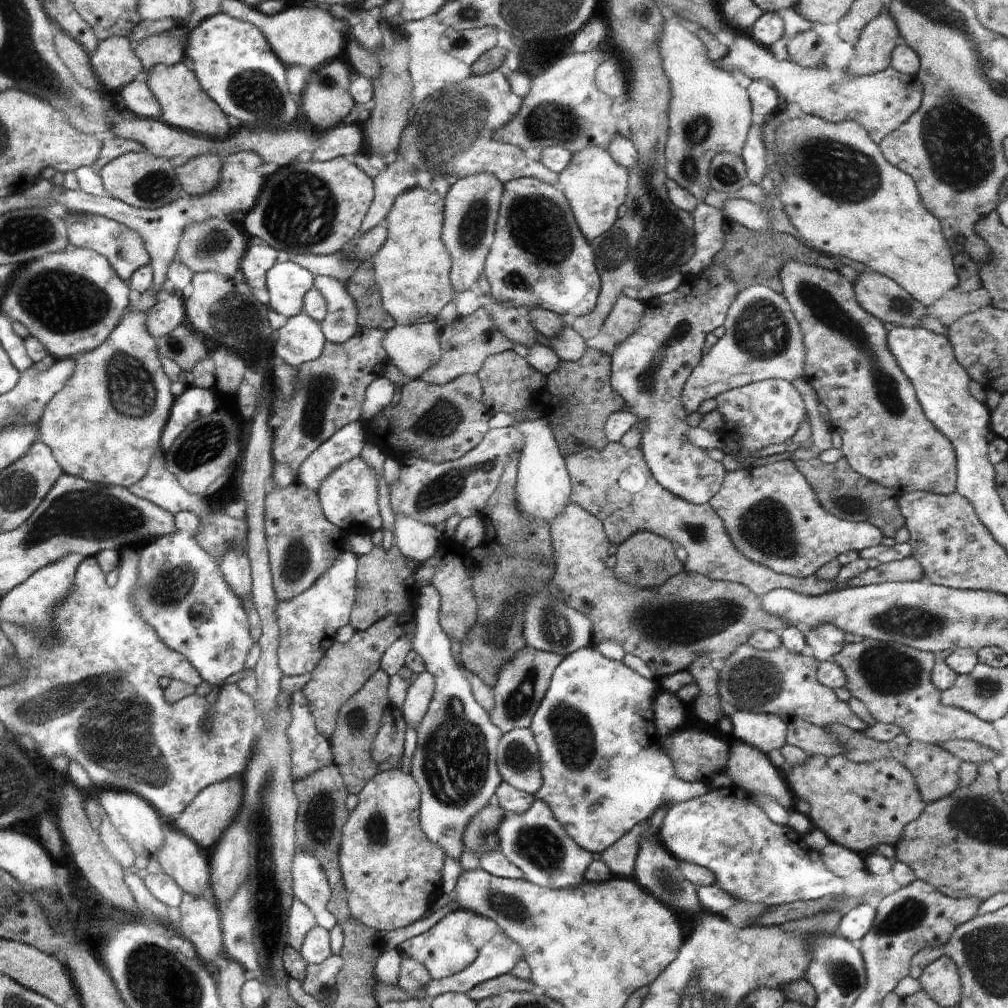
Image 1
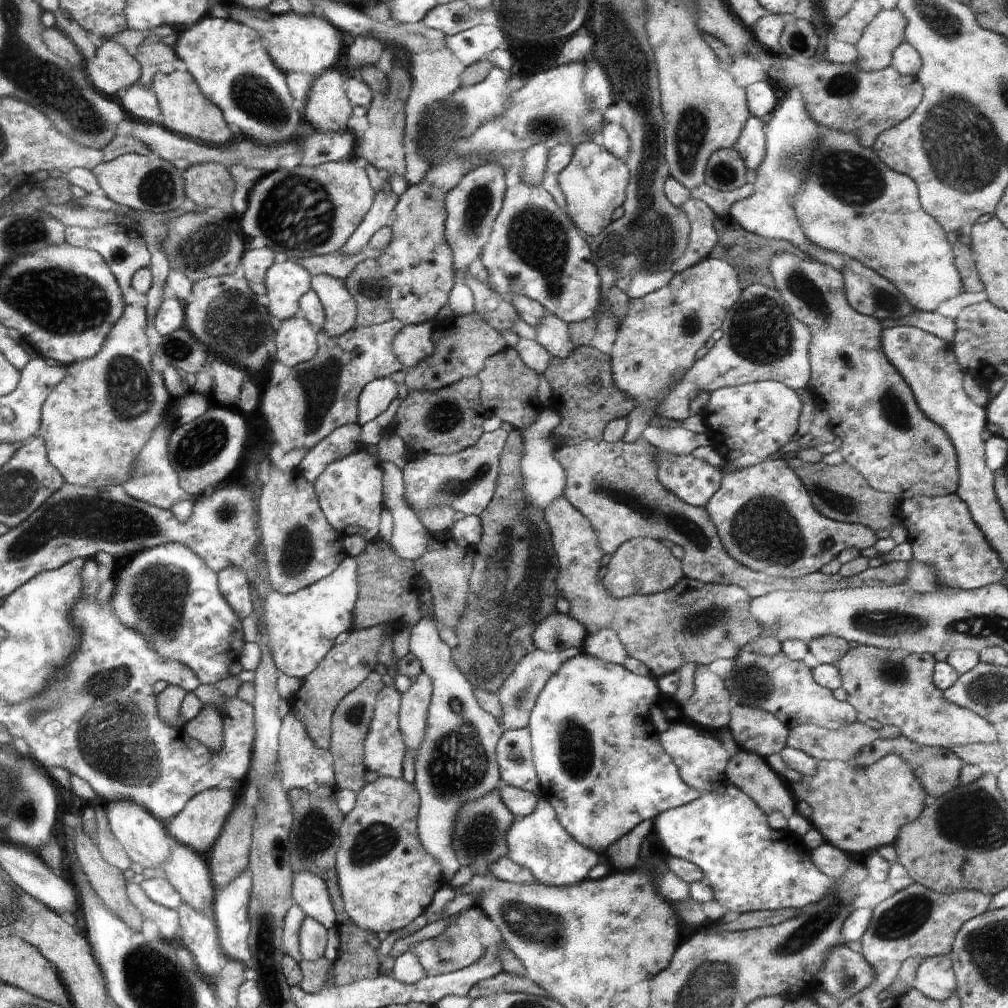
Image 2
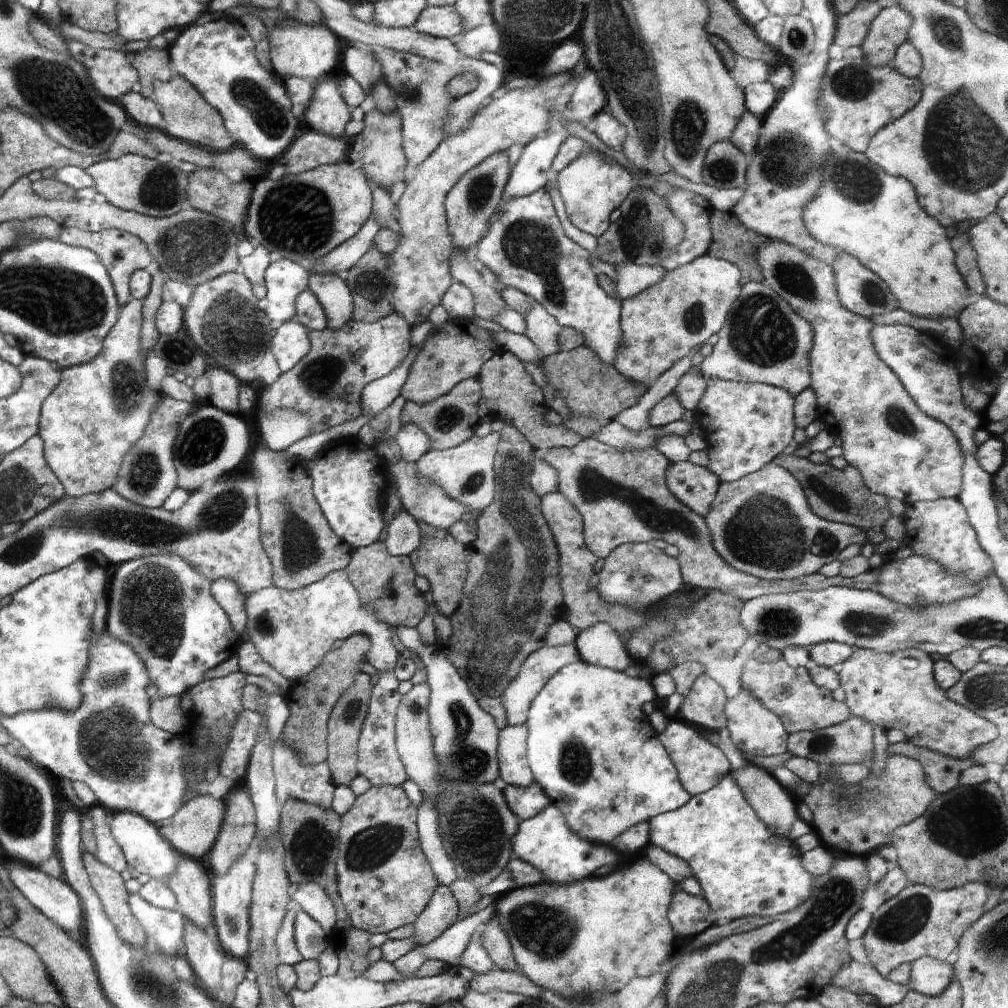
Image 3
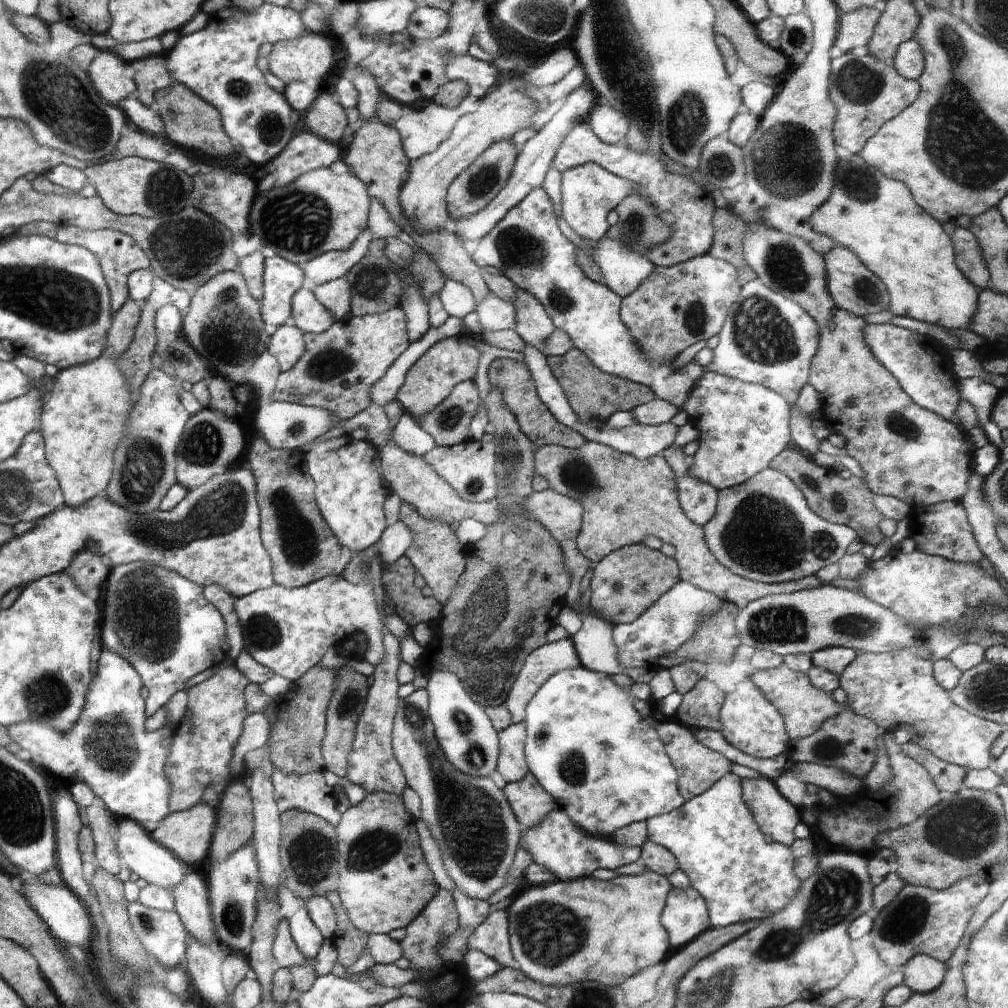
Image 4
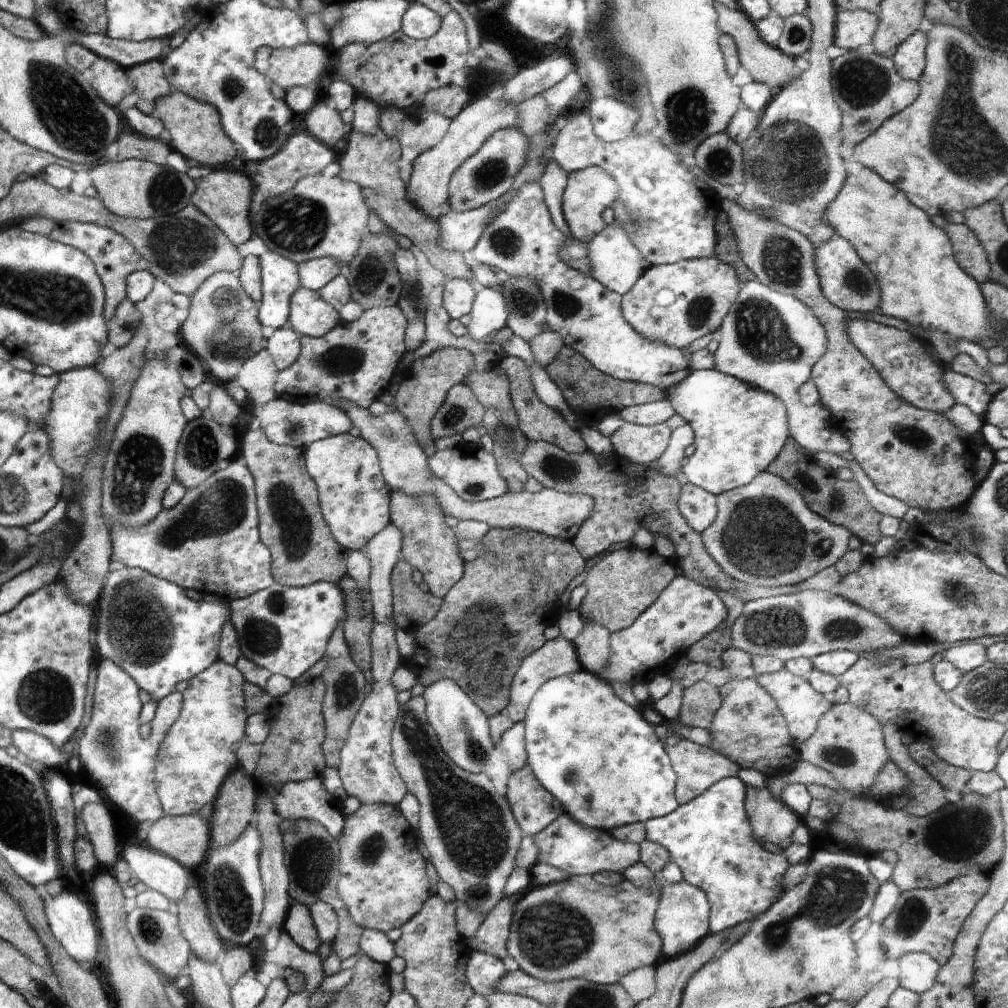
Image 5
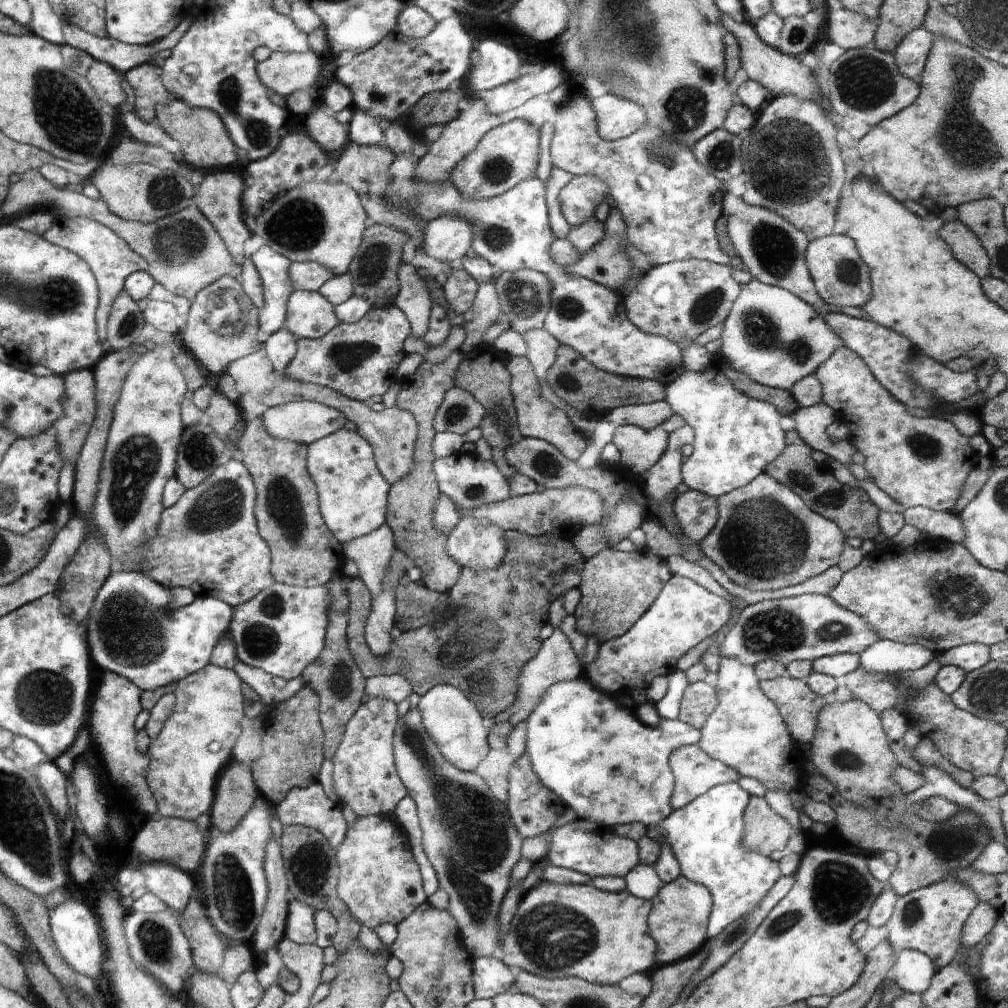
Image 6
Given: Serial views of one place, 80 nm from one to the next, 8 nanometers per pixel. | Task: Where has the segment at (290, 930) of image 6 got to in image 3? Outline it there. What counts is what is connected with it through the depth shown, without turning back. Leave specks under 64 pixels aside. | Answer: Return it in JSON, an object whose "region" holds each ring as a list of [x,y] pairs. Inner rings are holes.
{"region":[[[307,912],[296,913],[295,943],[304,959],[317,959],[328,945],[328,934]]]}

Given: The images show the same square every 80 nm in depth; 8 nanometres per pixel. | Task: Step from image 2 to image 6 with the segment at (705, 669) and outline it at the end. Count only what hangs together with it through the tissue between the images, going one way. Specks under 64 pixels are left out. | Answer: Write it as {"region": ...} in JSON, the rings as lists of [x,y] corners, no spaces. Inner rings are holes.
{"region":[[[705,681],[690,683],[683,693],[678,719],[682,723],[700,729],[716,706],[718,698],[714,687]]]}

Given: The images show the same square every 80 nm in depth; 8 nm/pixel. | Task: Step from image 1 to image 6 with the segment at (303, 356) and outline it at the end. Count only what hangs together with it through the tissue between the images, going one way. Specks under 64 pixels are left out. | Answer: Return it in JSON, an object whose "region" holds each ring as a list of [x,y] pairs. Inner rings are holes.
{"region":[[[285,328],[265,337],[266,356],[274,366],[275,374],[282,374],[297,352],[297,339]]]}

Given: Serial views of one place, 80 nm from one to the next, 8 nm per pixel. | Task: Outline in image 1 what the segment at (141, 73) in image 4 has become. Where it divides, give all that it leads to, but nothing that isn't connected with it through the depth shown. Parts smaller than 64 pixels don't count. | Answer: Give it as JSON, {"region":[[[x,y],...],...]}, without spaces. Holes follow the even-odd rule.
{"region":[[[175,29],[136,42],[135,52],[139,59],[143,60],[146,76],[156,65],[173,65],[186,58],[185,48],[176,37]]]}

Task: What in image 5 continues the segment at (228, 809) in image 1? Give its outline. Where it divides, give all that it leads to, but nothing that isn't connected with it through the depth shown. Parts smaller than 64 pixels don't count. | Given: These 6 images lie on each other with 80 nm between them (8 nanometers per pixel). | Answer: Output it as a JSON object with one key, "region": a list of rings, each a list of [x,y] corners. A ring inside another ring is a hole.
{"region":[[[200,814],[165,815],[150,826],[142,845],[176,860],[184,869],[194,868],[206,858],[210,828]]]}

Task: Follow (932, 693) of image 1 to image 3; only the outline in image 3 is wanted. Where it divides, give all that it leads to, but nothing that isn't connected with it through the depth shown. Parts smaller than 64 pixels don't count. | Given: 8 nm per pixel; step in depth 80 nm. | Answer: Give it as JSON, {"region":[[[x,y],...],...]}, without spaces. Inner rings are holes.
{"region":[[[856,647],[848,660],[839,664],[837,670],[840,688],[845,694],[844,701],[854,717],[879,724],[886,729],[902,730],[905,738],[916,747],[926,747],[949,757],[971,760],[971,752],[983,744],[992,742],[999,735],[999,728],[965,706],[951,701],[946,695],[947,691],[942,690],[935,681],[933,664],[930,655],[918,649],[909,649],[901,653],[881,653]]]}

